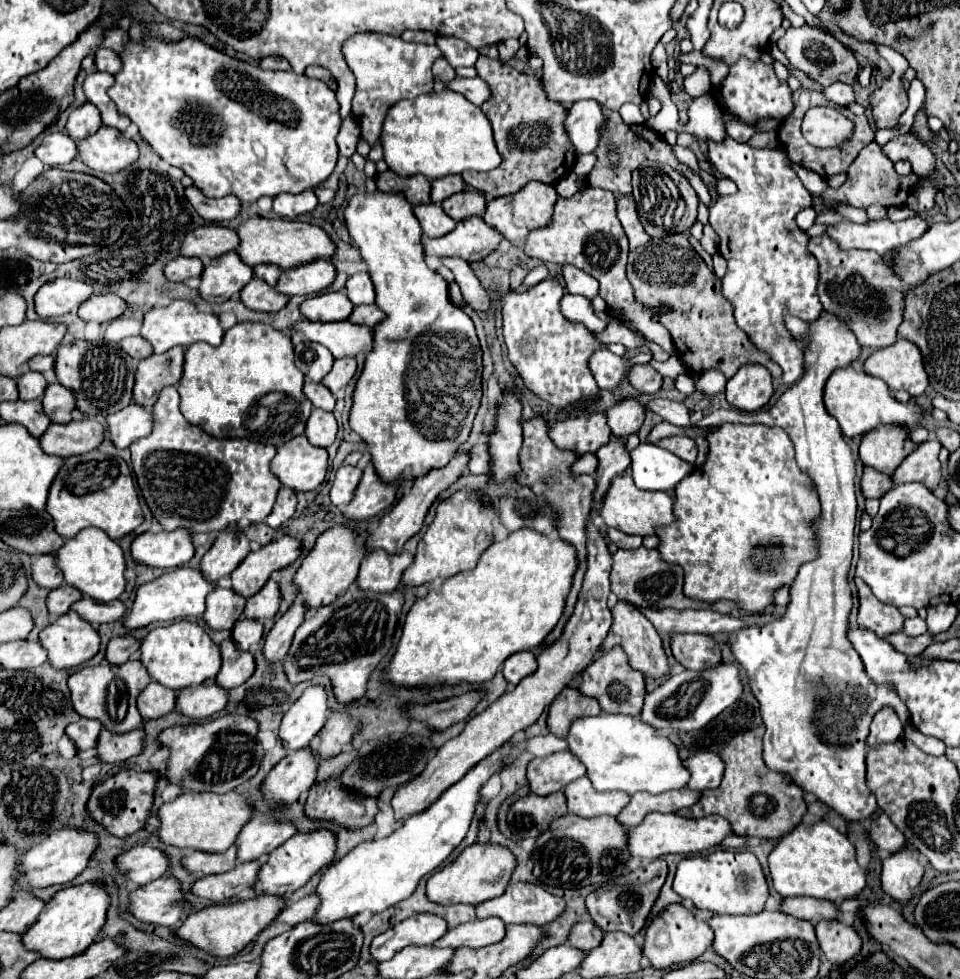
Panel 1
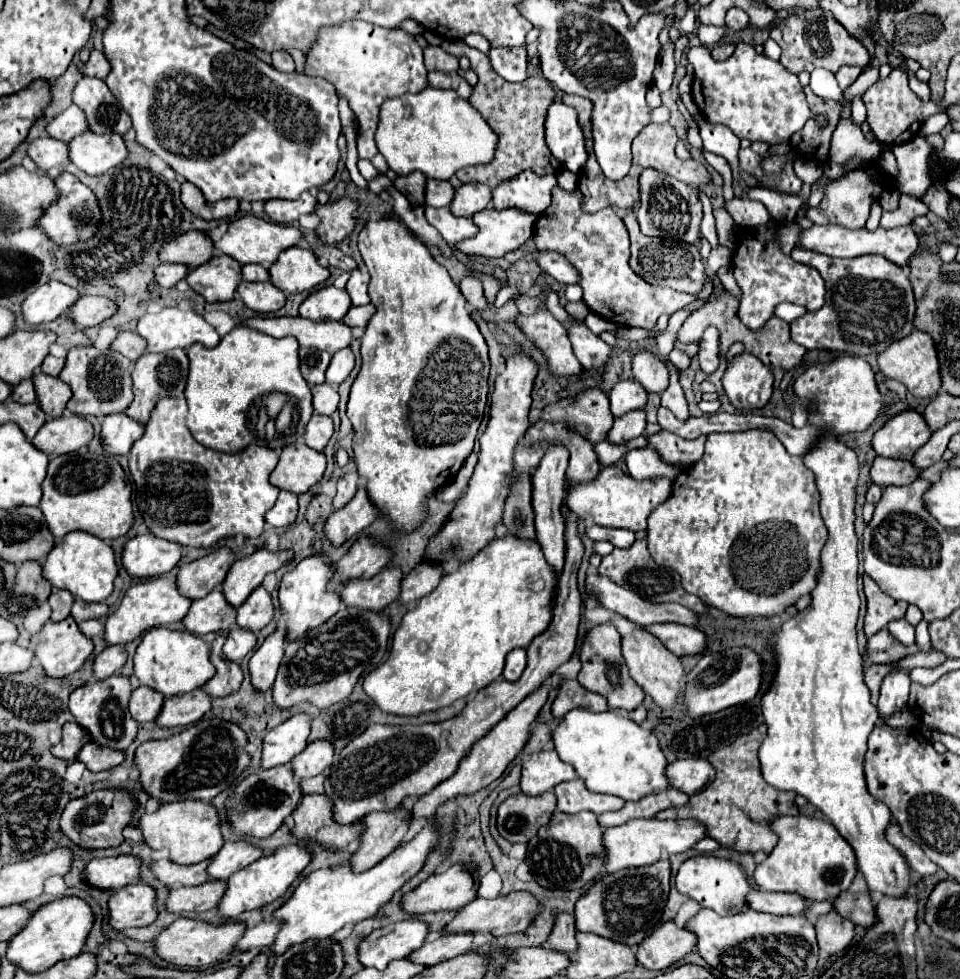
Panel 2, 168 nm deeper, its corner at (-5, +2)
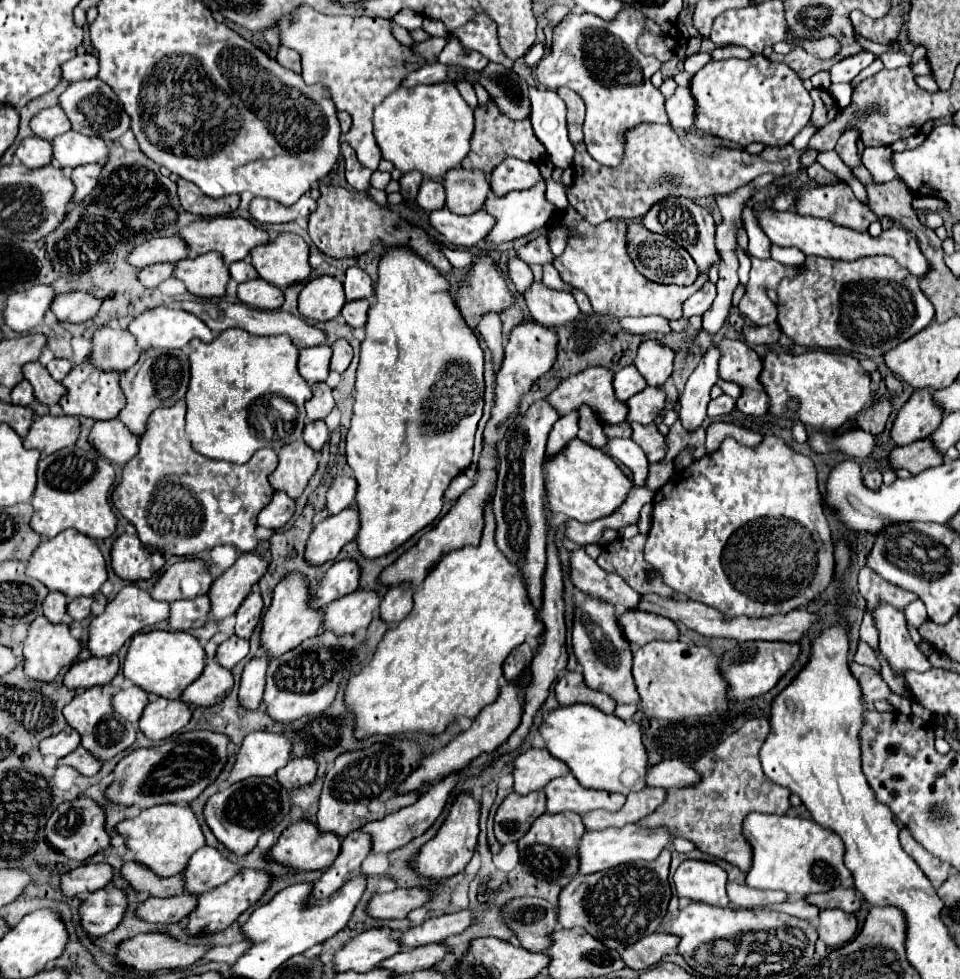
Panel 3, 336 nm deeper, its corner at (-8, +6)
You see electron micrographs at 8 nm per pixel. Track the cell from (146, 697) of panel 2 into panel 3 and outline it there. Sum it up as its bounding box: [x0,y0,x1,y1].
[112,686,150,724]

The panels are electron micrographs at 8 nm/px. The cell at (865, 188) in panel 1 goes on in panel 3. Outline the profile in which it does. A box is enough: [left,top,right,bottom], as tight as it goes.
[796,182,878,232]

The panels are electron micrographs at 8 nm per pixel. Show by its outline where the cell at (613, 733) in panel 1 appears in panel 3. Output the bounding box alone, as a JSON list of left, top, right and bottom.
[540,704,648,796]

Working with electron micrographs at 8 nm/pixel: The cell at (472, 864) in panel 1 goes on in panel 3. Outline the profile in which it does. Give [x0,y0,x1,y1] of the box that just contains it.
[368,888,432,918]

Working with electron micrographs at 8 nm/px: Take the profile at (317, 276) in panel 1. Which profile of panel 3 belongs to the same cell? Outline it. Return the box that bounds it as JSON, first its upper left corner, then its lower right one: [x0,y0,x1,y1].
[250,234,312,290]

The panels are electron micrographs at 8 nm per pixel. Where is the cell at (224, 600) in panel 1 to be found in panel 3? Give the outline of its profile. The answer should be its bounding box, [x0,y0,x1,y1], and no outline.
[170,596,210,630]

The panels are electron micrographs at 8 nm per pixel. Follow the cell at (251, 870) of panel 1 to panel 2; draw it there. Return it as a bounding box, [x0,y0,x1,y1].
[165,882,225,914]

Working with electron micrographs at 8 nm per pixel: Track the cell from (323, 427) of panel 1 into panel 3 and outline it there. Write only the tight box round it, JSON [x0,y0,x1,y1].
[304,420,330,450]

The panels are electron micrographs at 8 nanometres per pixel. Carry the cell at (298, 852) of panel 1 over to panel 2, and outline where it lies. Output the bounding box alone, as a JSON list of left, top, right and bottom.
[217,846,311,918]

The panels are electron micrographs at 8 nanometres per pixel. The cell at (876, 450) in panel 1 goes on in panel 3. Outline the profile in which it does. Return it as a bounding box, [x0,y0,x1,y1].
[890,388,944,446]

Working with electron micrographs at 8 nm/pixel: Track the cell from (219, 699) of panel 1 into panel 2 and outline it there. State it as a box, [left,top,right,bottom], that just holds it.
[155,688,211,728]

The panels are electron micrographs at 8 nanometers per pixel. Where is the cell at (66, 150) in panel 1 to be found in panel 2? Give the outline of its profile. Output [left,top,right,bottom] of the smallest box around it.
[27,136,69,172]

